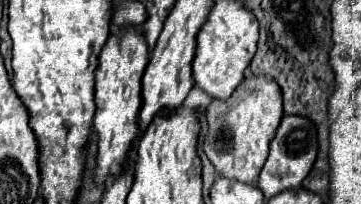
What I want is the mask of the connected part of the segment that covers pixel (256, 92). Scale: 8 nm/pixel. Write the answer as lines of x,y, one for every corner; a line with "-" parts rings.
250,73
244,77
244,83
238,89
246,93
236,101
234,97
232,101
220,105
218,99
210,101
206,109
208,133
204,135
202,149
220,175
242,183
254,183
268,157
268,143
274,137
278,123
284,115
282,91
272,77
254,77

